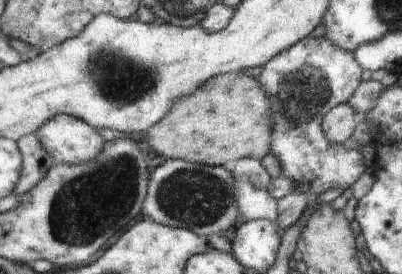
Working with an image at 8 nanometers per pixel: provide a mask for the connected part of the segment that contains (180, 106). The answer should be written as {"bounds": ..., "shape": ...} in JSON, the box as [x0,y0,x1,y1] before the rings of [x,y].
{"bounds":[148,73,272,167],"shape":[[[228,73],[212,77],[190,97],[174,101],[170,111],[151,129],[148,144],[153,159],[186,159],[212,167],[229,167],[243,158],[262,160],[270,150],[272,105],[262,83],[246,73]]]}

